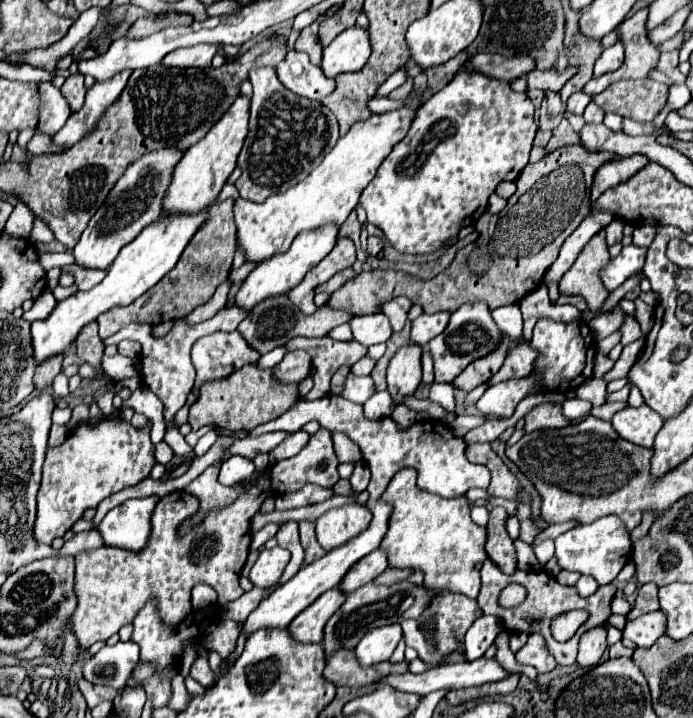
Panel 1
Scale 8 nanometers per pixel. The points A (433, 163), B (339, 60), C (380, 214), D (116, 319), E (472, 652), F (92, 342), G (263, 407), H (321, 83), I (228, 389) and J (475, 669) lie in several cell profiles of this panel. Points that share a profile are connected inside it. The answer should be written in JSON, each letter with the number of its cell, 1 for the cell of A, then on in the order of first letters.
{"A":1,"B":2,"C":1,"D":3,"E":4,"F":5,"G":6,"H":7,"I":6,"J":8}

